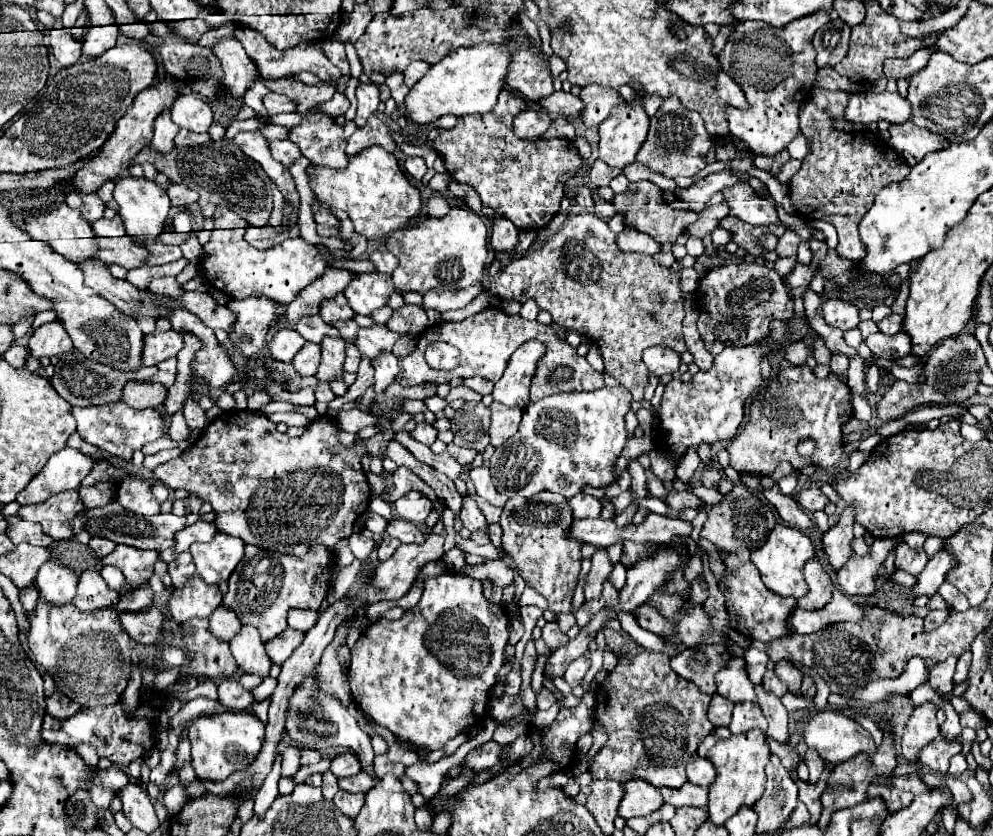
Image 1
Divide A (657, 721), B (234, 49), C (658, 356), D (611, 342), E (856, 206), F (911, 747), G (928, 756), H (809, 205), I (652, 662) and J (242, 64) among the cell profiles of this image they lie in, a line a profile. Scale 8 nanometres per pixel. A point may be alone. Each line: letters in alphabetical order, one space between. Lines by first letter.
A I
B J
C
D
E H
F
G

